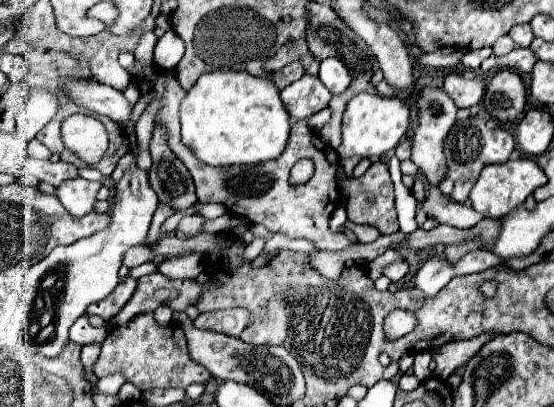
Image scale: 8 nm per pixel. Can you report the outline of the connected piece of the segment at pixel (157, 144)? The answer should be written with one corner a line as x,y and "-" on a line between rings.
159,124
153,128
149,142
153,166
149,170
149,184
155,190
159,204
169,204
173,210
189,208
197,196
189,170
167,146
167,130

